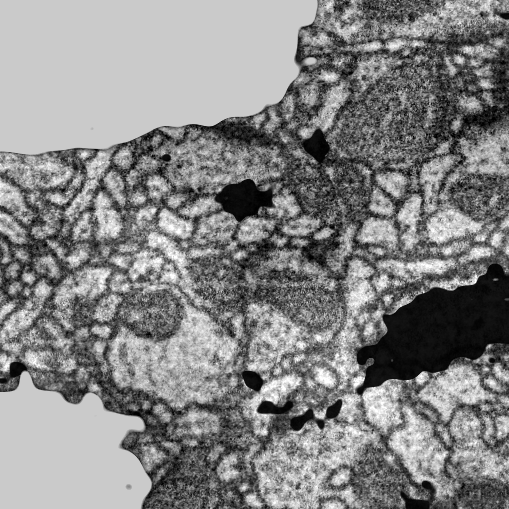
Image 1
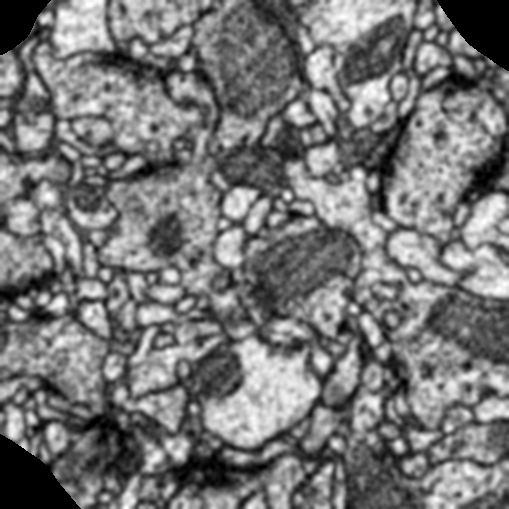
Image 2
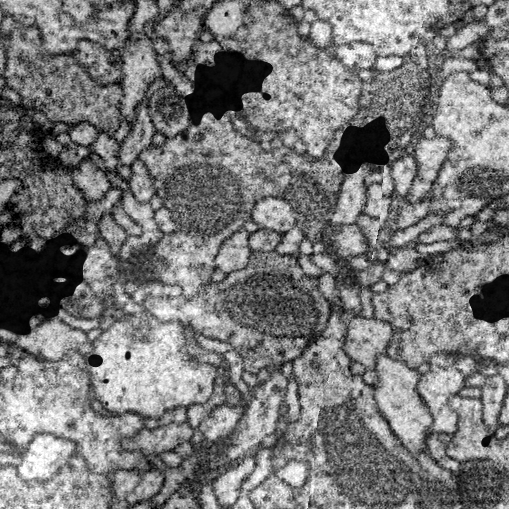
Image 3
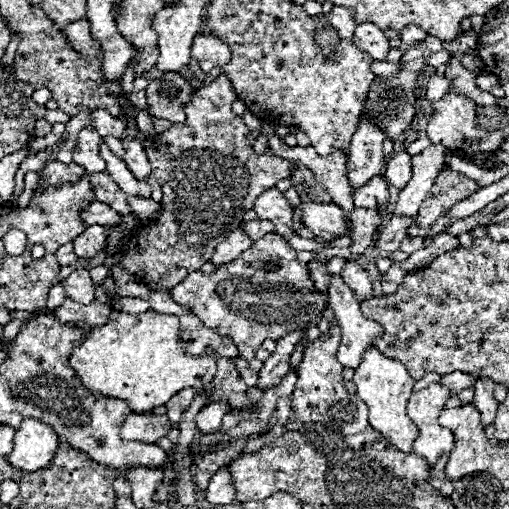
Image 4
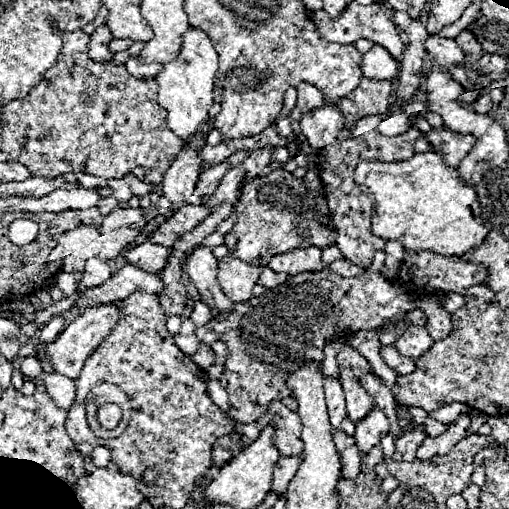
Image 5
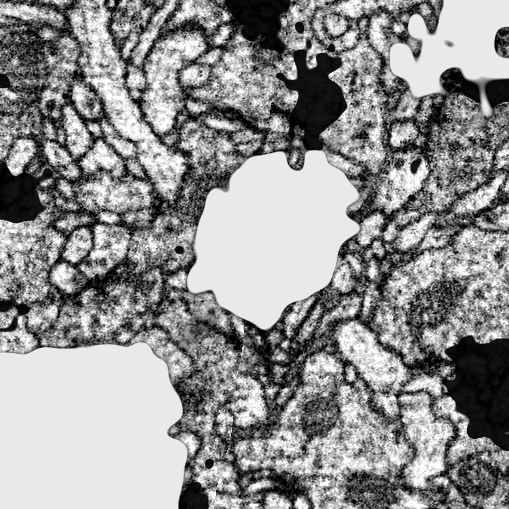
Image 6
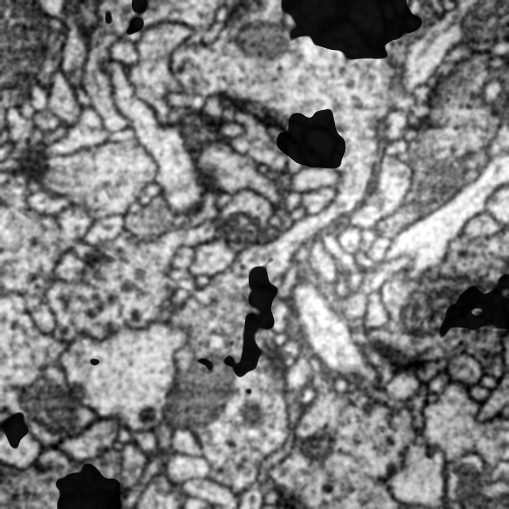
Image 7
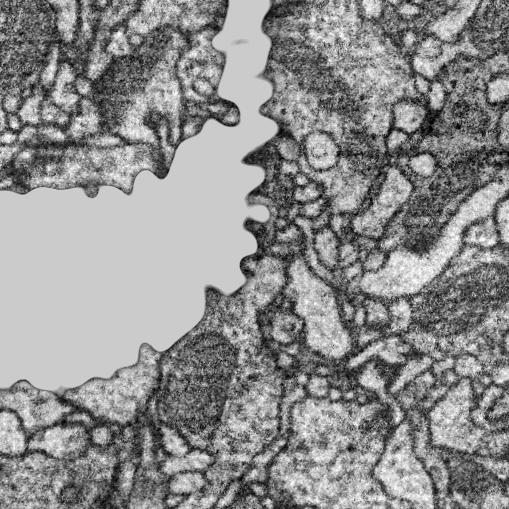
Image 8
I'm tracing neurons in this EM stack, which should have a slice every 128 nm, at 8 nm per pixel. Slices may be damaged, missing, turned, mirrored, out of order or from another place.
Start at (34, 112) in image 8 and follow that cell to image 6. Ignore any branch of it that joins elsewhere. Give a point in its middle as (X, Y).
(25, 150)

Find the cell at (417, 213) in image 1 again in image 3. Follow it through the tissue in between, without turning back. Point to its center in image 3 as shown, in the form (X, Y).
(403, 170)

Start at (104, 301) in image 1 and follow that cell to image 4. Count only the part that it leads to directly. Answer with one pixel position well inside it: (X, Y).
(79, 286)

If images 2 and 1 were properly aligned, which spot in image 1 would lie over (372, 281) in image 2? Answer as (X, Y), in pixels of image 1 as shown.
(320, 356)

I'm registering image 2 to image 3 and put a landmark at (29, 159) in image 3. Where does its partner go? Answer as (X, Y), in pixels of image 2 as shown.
(20, 334)

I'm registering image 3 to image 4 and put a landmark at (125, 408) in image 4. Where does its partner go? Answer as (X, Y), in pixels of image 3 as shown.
(123, 419)

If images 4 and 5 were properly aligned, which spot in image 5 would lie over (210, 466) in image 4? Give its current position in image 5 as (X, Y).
(373, 87)

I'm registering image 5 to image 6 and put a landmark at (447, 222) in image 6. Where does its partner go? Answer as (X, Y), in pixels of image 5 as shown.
(62, 195)

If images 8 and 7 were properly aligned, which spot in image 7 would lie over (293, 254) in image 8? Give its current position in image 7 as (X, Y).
(285, 249)

